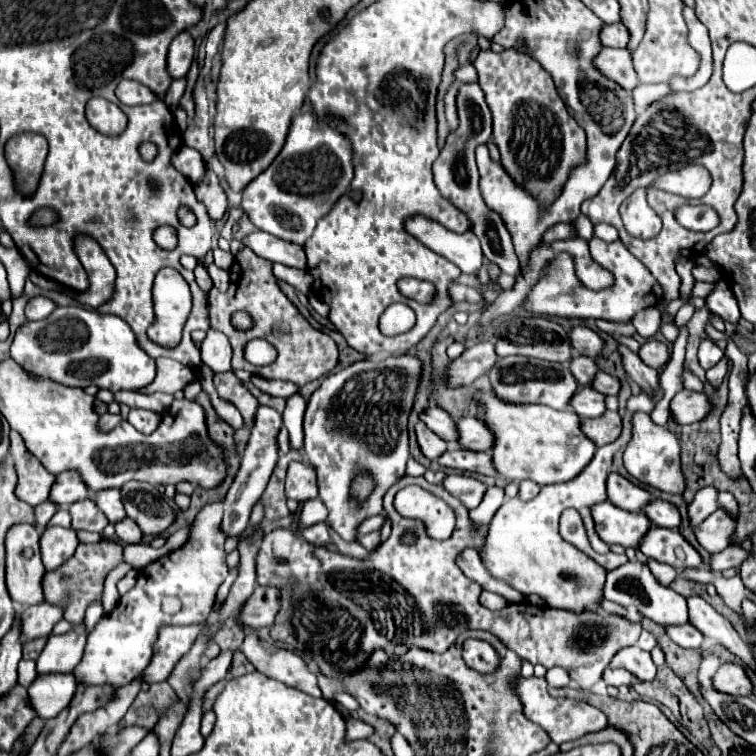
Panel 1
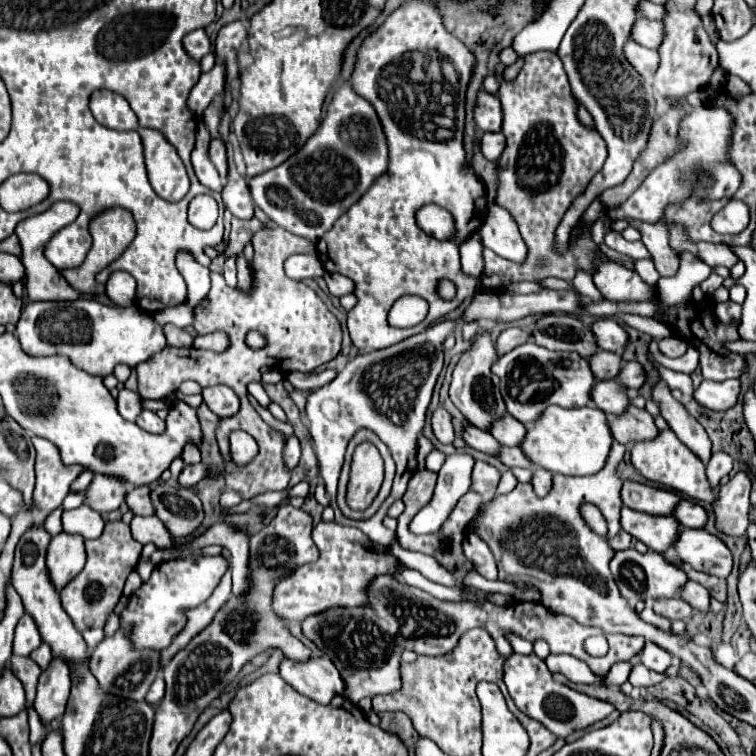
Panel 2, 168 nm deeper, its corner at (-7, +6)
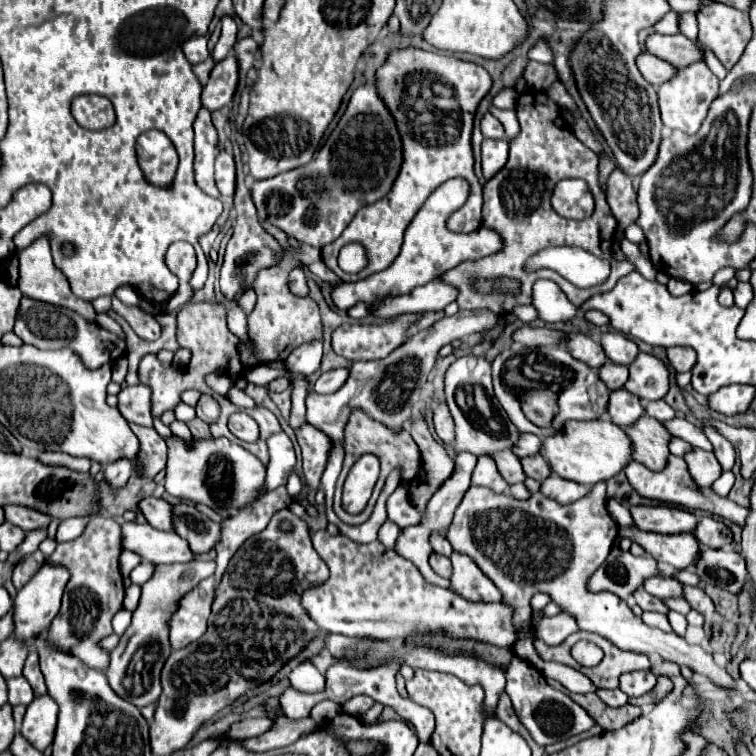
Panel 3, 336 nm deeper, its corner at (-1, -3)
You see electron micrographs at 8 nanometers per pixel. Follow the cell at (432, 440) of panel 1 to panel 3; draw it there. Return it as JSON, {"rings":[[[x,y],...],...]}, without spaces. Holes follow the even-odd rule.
{"rings":[[[439,404],[433,410],[433,426],[437,436],[441,438],[443,444],[451,444],[455,440],[455,426],[451,420],[451,414],[447,410],[447,404]]]}

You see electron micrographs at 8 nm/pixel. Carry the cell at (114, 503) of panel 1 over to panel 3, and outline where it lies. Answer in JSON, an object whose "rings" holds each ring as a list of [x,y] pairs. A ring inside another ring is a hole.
{"rings":[[[143,498],[137,510],[145,516],[145,520],[157,530],[171,530],[171,504],[161,498]]]}

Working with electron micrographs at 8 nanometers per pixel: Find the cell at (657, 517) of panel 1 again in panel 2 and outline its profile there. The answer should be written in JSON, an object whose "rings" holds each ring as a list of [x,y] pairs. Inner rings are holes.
{"rings":[[[683,499],[677,509],[675,509],[675,517],[679,519],[679,523],[683,527],[693,527],[693,529],[703,529],[707,525],[707,511],[699,505],[693,503],[689,499]]]}

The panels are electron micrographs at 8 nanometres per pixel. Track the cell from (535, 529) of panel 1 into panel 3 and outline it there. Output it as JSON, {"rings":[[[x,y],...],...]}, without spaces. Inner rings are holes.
{"rings":[[[605,482],[591,486],[589,494],[573,504],[547,500],[541,492],[535,492],[527,500],[517,500],[507,494],[495,494],[483,486],[471,486],[455,510],[447,540],[455,552],[471,556],[493,580],[503,594],[503,602],[513,608],[513,624],[525,624],[527,602],[533,594],[545,592],[561,612],[575,618],[579,630],[599,634],[621,650],[641,652],[645,656],[659,654],[667,662],[687,666],[707,676],[721,688],[733,688],[735,680],[715,664],[707,650],[687,644],[673,632],[665,634],[647,626],[611,592],[589,592],[587,580],[607,560],[617,534],[619,526],[607,512]]]}

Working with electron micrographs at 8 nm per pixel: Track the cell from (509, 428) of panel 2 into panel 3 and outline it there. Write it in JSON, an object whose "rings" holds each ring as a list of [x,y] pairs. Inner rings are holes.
{"rings":[[[521,432],[517,444],[511,448],[511,452],[513,452],[515,456],[519,456],[519,458],[523,458],[523,456],[533,456],[533,454],[539,452],[539,444],[541,444],[541,438],[539,438],[539,436]]]}

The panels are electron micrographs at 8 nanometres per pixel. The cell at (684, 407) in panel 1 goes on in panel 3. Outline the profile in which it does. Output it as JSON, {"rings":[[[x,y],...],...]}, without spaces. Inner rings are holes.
{"rings":[[[723,386],[721,390],[717,390],[715,394],[707,396],[709,408],[725,414],[725,416],[735,416],[747,410],[747,406],[751,404],[755,394],[755,386]]]}

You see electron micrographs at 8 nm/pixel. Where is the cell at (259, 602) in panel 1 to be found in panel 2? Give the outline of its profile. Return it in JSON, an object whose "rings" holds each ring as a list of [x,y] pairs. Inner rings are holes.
{"rings":[[[321,521],[313,529],[313,541],[321,551],[321,559],[317,563],[297,567],[275,587],[273,609],[285,621],[303,621],[309,615],[317,615],[333,607],[365,607],[369,601],[367,587],[373,579],[379,575],[401,579],[397,559],[391,549],[369,541],[369,537],[355,527],[341,527],[337,523]]]}

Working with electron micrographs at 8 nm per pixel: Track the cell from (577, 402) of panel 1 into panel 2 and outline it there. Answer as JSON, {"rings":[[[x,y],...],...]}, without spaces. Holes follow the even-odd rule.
{"rings":[[[607,379],[607,381],[597,381],[593,385],[593,403],[605,411],[607,415],[621,415],[627,405],[629,405],[629,395],[623,383],[617,379]]]}

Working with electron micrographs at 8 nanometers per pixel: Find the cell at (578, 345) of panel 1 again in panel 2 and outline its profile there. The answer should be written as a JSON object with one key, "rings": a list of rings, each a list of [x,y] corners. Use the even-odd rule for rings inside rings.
{"rings":[[[597,319],[593,323],[593,333],[597,339],[597,345],[605,351],[613,351],[613,353],[623,353],[629,335],[627,331],[615,321],[615,319]]]}

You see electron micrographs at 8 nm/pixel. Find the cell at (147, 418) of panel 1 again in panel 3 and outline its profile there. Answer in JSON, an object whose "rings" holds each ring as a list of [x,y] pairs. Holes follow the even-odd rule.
{"rings":[[[135,426],[131,428],[135,436],[139,438],[141,450],[139,450],[139,464],[143,468],[143,476],[155,478],[157,472],[161,472],[167,464],[167,444],[165,440],[155,432],[155,428]]]}

